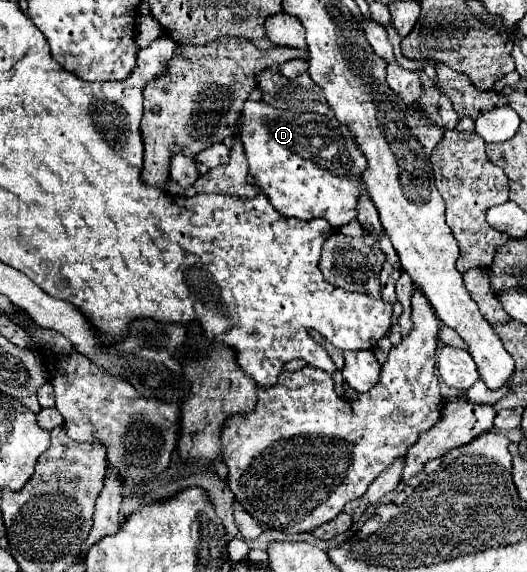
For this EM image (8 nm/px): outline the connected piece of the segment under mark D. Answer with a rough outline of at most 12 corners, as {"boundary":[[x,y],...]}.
{"boundary":[[246,100],[236,134],[272,206],[340,228],[366,158],[328,114]]}

